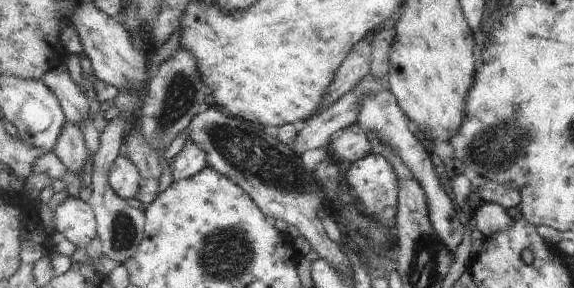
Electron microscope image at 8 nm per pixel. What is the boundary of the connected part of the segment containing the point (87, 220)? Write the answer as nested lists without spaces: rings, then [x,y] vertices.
[[[68,195],[55,211],[56,229],[76,249],[87,249],[97,239],[98,220],[89,202]]]

